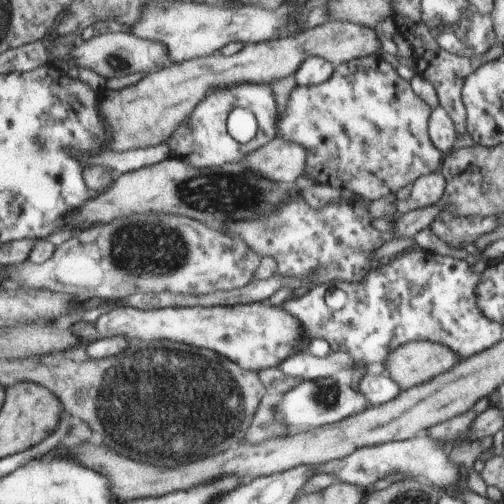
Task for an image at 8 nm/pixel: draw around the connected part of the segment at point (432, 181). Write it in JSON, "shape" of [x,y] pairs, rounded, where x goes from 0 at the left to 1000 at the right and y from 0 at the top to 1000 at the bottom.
{"shape":[[[865,337],[819,361],[813,391],[798,407],[806,419],[829,417],[865,405],[881,385],[887,357]]]}

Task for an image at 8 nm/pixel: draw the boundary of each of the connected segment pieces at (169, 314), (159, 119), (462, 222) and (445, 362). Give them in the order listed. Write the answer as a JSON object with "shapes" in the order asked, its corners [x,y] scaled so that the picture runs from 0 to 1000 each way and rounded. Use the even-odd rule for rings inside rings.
{"shapes":[[[[506,599],[452,607],[327,609],[272,613],[230,609],[188,639],[204,671],[246,665],[258,679],[280,675],[349,675],[395,692],[417,692],[494,736],[552,728],[577,708],[609,694],[615,675],[605,669],[597,639],[560,605]]],[[[651,40],[587,69],[563,67],[534,81],[490,87],[456,111],[425,107],[335,127],[319,141],[294,145],[266,169],[238,179],[212,177],[200,187],[196,232],[216,258],[214,300],[240,304],[329,284],[421,177],[472,165],[536,169],[538,159],[583,149],[617,111],[637,111],[665,133],[698,117],[750,109],[756,99],[754,77],[738,54]]],[[[881,417],[853,452],[891,488],[919,496],[917,482],[946,484],[948,468],[980,456],[988,448],[984,435],[980,427],[901,431],[897,421]]],[[[817,677],[782,694],[766,718],[766,742],[794,770],[847,760],[893,736],[911,708],[897,692],[857,677]]]]}

